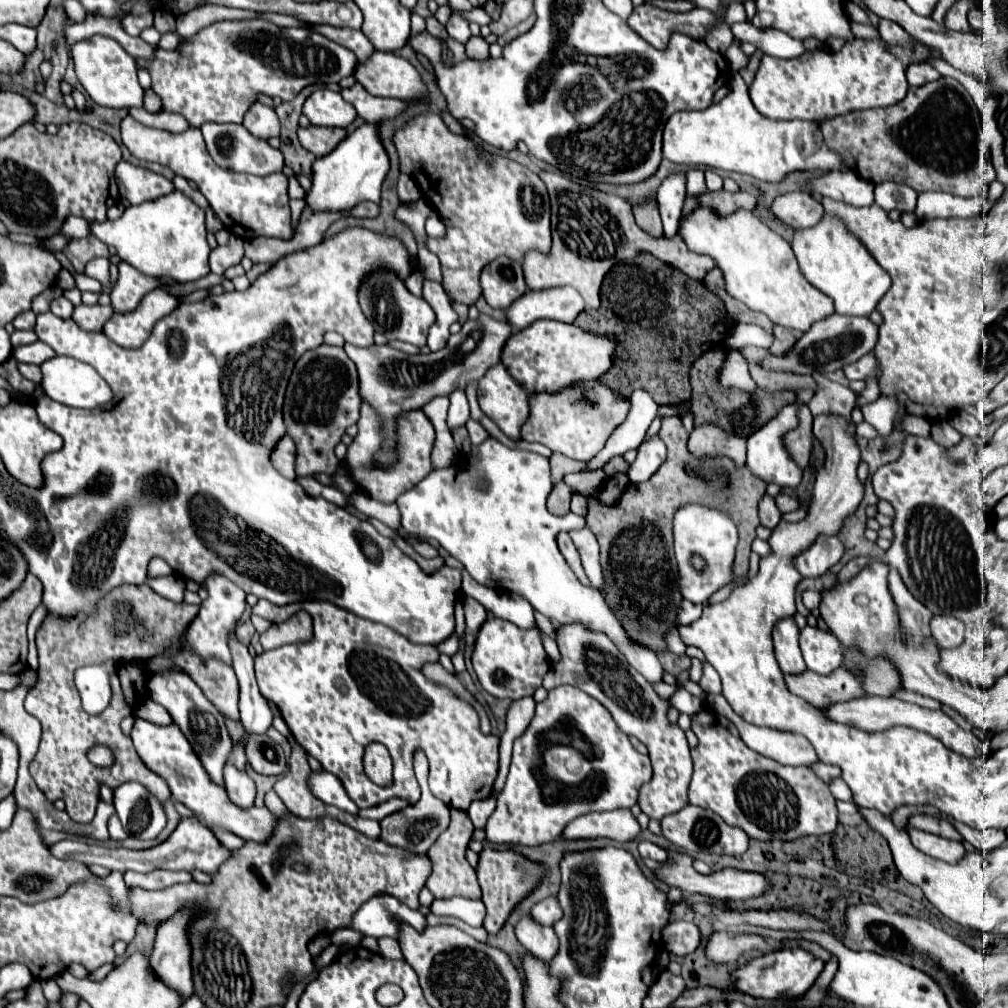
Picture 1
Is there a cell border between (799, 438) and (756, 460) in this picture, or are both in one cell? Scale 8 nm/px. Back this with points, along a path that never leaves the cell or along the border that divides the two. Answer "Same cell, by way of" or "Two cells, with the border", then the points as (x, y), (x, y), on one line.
Two cells, with the border (800, 403), (799, 425), (794, 430), (786, 433), (782, 441), (784, 442), (786, 453), (789, 453), (789, 456), (802, 471)

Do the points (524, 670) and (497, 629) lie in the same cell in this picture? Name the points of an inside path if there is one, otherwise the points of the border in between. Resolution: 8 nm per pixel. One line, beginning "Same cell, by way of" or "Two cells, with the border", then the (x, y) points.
Same cell, by way of (516, 673)

